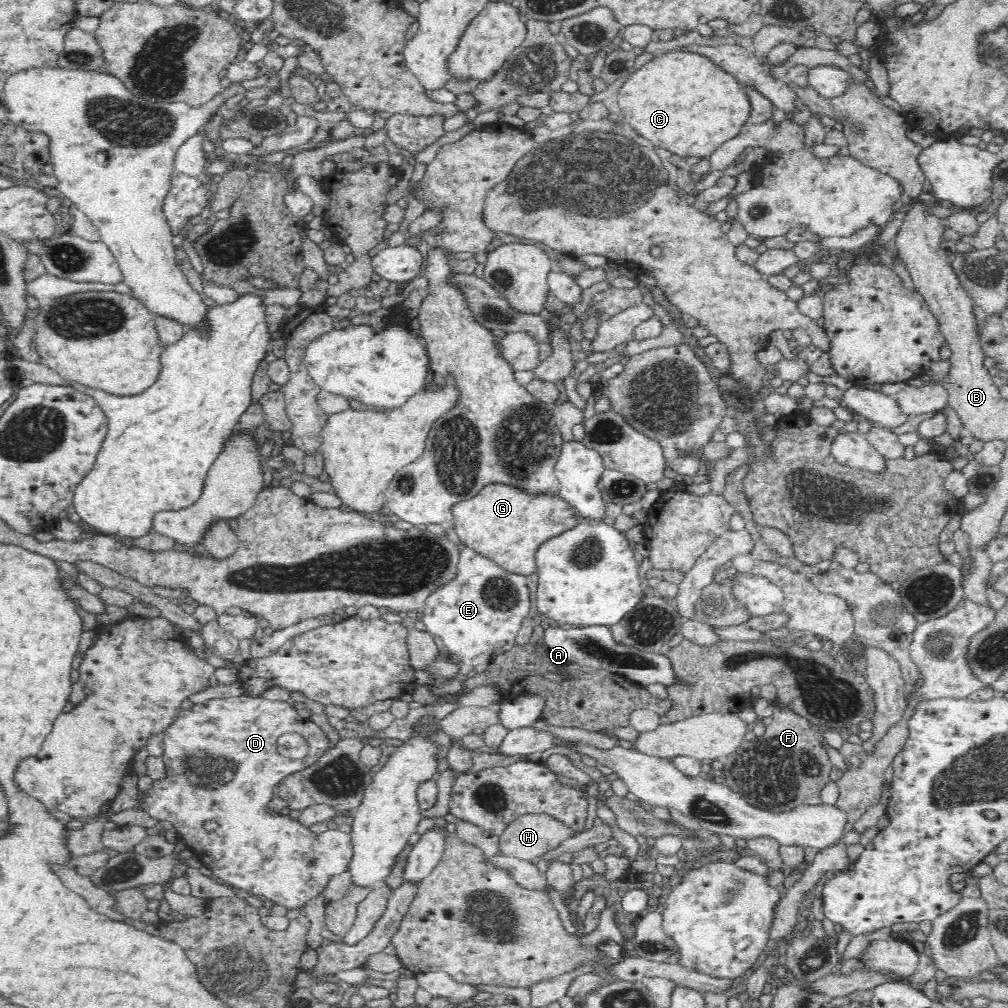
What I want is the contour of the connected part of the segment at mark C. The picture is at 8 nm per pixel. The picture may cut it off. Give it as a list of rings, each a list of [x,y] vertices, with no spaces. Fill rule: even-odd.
[[[674,50],[657,54],[656,58],[648,60],[626,77],[613,100],[615,107],[612,108],[622,112],[626,126],[648,138],[654,146],[660,146],[683,159],[687,156],[708,157],[723,142],[738,136],[742,124],[750,116],[750,101],[744,95],[739,81],[708,58],[691,51]]]

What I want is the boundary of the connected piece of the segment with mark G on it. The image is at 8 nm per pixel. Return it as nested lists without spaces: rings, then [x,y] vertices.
[[[498,483],[485,484],[477,493],[452,503],[449,509],[460,547],[470,548],[507,572],[524,576],[536,572],[536,548],[577,523],[573,508],[557,494],[534,496]]]

